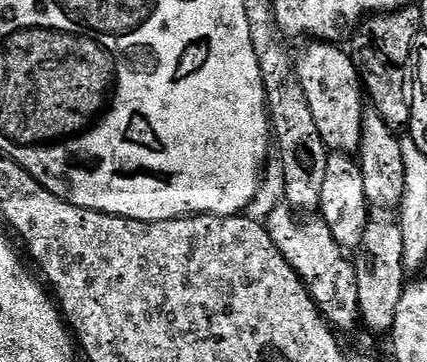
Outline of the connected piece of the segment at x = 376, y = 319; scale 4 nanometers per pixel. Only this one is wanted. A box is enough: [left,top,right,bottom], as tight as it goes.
[356,216,406,333]

